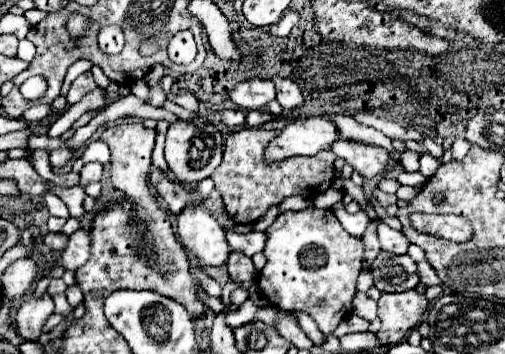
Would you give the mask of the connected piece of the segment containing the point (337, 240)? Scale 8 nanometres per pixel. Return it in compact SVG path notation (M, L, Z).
M309 206L299 212L293 212L293 210L283 212L275 220L275 224L271 224L271 228L267 230L267 236L269 236L267 246L263 250L267 256L267 264L259 272L257 286L265 292L265 298L269 300L271 306L281 308L285 312L291 312L291 310L307 312L317 322L319 330L325 336L329 336L337 328L337 324L351 312L355 282L357 282L357 276L361 272L361 262L363 262L361 238L347 234L331 210L321 210L315 206Z

